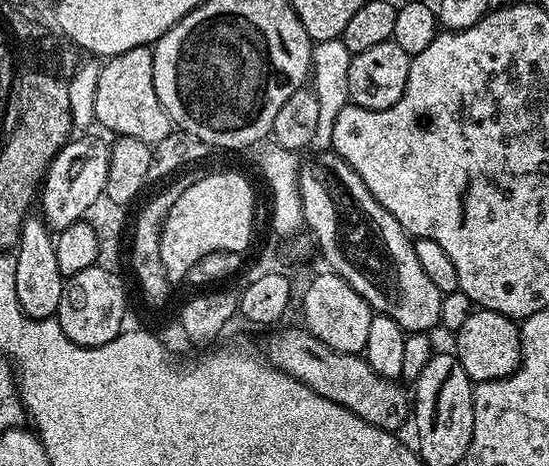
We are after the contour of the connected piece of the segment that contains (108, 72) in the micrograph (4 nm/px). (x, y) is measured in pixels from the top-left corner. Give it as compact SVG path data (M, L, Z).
M149 45L134 46L134 50L126 50L117 56L109 56L100 65L98 74L98 86L95 91L94 114L95 123L102 126L108 132L113 132L113 137L138 138L138 142L153 146L161 142L174 130L170 117L166 114L164 107L158 102L158 94L154 90L154 58L152 48Z

